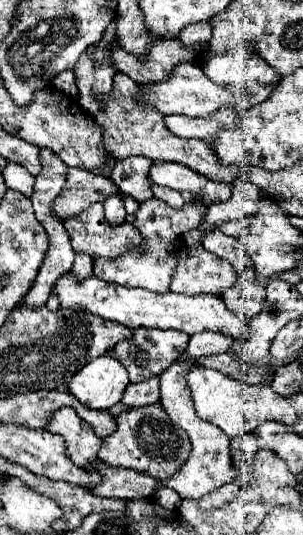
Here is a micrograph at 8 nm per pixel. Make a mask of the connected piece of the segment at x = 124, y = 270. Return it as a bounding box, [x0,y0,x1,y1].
[94,199,206,293]

